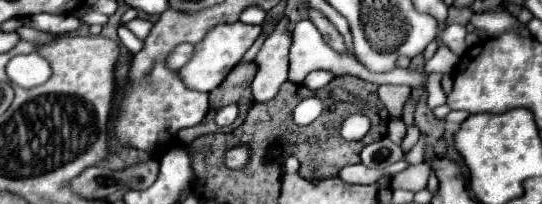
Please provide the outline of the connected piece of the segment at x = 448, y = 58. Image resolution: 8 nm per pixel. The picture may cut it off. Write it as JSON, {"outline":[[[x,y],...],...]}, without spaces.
{"outline":[[[435,40],[435,42],[437,42],[437,52],[435,52],[435,56],[425,64],[425,72],[427,72],[427,74],[433,74],[433,72],[451,74],[453,68],[457,66],[459,58],[457,58],[441,40]]]}

